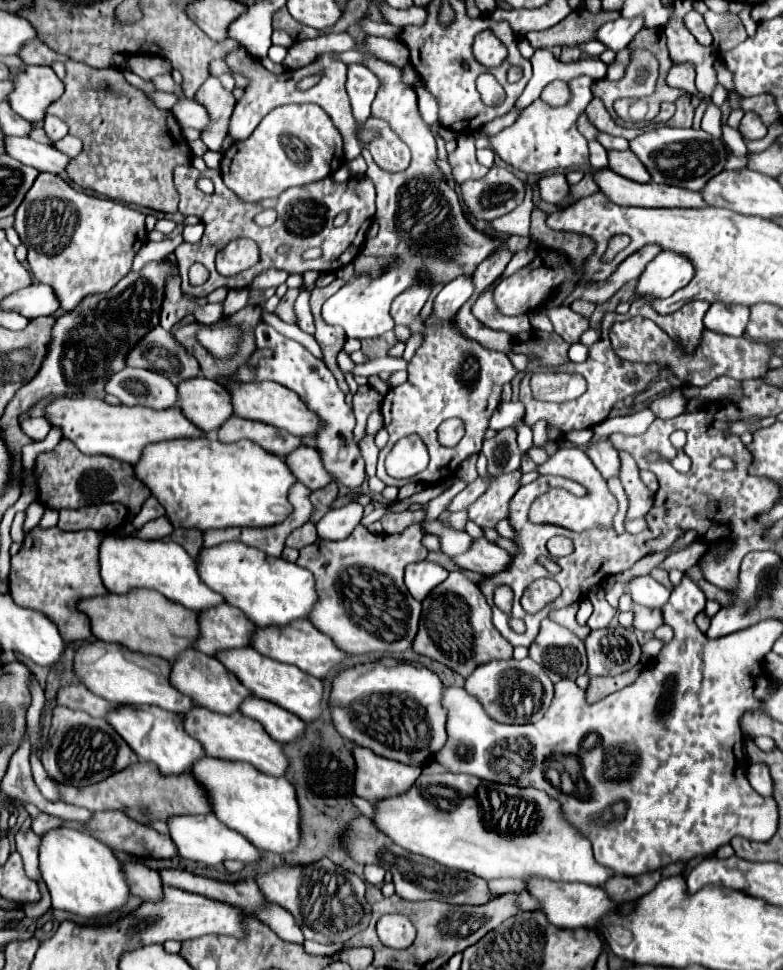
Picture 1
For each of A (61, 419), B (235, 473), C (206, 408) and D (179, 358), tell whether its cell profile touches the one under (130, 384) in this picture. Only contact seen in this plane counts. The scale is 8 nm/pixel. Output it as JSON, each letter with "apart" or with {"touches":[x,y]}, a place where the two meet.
{"A":{"touches":[149,407]},"B":"apart","C":{"touches":[178,394]},"D":{"touches":[154,371]}}

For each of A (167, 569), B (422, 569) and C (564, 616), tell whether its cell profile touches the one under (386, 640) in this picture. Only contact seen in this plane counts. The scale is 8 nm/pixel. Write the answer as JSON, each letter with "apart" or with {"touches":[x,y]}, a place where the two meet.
{"A":"apart","B":{"touches":[406,584]},"C":"apart"}

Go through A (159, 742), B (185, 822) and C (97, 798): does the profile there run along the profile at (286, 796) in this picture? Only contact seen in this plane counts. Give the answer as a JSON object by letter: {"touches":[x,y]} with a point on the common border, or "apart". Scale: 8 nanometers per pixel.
{"A":{"touches":[197,762]},"B":{"touches":[238,832]},"C":{"touches":[207,788]}}

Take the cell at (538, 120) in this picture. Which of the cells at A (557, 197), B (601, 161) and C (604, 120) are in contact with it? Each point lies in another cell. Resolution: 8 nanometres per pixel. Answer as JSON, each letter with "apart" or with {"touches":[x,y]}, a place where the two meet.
{"A":{"touches":[551,172]},"B":{"touches":[589,154]},"C":{"touches":[588,104]}}

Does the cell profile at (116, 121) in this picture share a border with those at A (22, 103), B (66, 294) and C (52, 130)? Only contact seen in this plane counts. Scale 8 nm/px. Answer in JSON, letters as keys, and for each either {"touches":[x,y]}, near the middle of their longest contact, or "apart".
{"A":{"touches":[58,98]},"B":{"touches":[110,198]},"C":{"touches":[60,119]}}

